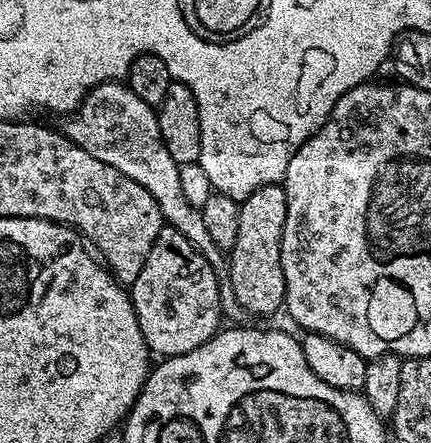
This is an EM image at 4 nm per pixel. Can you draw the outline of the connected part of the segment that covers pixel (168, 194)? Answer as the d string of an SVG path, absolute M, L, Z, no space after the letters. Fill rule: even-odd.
M99 82L86 91L77 110L68 113L64 120L63 131L68 140L87 150L91 158L99 158L99 162L115 166L115 170L119 170L119 174L127 174L131 182L139 182L139 186L146 188L155 202L159 202L168 227L177 228L179 234L188 238L213 268L221 270L226 267L226 253L211 242L201 209L189 205L183 196L179 165L171 154L167 154L154 105L143 102L139 94L129 89L128 83Z

